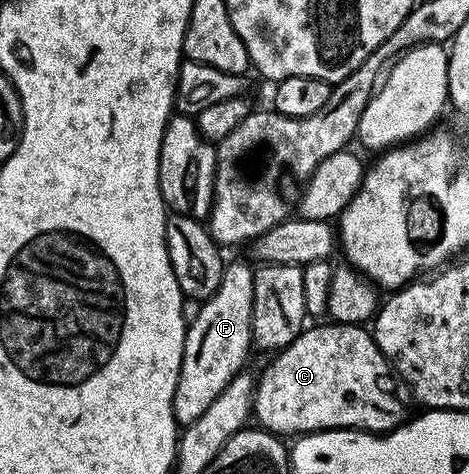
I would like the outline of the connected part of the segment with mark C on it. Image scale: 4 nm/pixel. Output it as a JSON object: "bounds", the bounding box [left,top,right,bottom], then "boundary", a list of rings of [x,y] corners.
{"bounds":[253,321,405,437],"boundary":[[[327,321],[324,327],[308,326],[288,347],[283,348],[272,359],[275,360],[263,372],[258,372],[255,384],[253,415],[256,420],[259,418],[258,426],[260,428],[266,429],[280,437],[288,437],[287,435],[298,437],[309,435],[312,431],[334,431],[336,429],[358,429],[372,433],[386,433],[395,430],[396,427],[403,426],[405,422],[403,403],[395,396],[395,383],[397,384],[397,379],[393,374],[392,364],[381,353],[381,349],[375,344],[374,334],[366,326],[353,323],[337,323],[334,321]]]}

